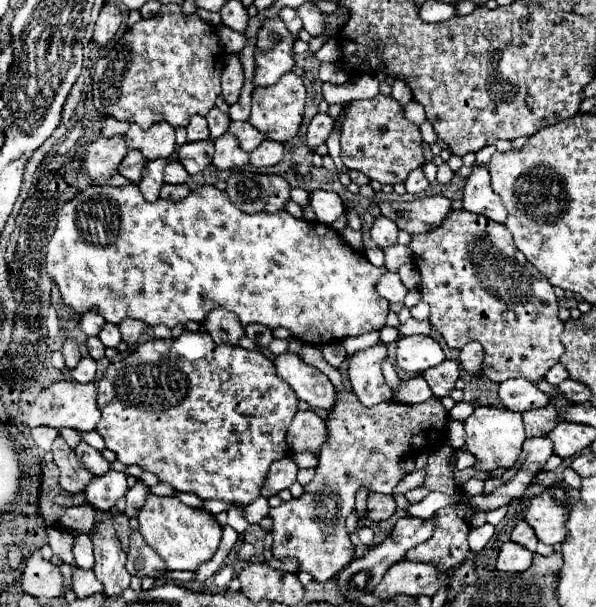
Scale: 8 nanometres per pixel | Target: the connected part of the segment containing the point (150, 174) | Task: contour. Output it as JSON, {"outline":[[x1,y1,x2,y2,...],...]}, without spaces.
{"outline":[[175,151,168,159,158,159,158,161,148,161,144,165,144,173,142,173,142,181,140,181,140,193,144,195,146,201,156,201,158,199,158,191,164,185,162,181,162,169,168,161,177,160,177,151]]}

